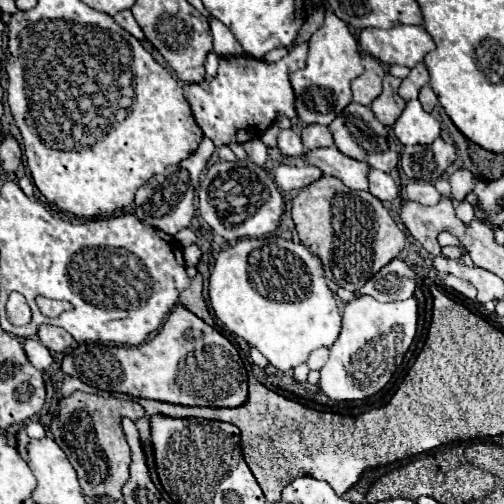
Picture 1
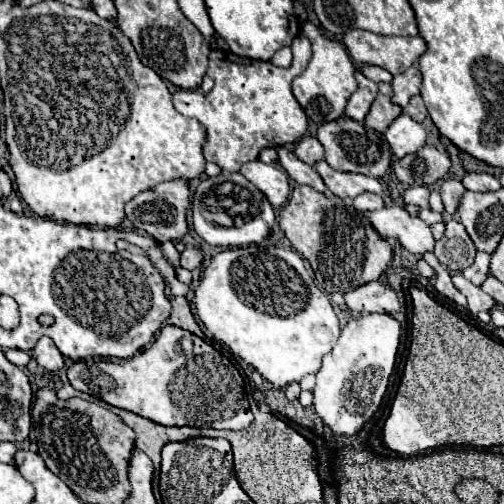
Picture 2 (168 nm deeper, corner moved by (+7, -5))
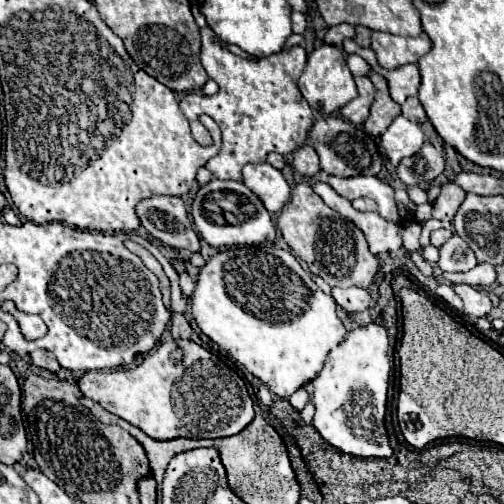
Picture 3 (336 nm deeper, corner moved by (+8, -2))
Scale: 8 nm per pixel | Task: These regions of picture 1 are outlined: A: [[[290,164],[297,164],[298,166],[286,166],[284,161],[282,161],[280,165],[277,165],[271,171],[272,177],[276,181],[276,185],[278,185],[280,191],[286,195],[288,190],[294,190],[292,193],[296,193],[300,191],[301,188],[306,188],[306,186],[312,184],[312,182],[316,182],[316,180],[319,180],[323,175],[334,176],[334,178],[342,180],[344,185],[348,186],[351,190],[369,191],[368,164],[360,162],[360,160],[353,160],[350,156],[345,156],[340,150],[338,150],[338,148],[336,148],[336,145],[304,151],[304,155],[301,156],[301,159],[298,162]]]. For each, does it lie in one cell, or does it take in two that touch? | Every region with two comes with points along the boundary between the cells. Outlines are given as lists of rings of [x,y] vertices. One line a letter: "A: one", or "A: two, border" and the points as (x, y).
A: two, border (299, 161), (315, 165), (323, 174)

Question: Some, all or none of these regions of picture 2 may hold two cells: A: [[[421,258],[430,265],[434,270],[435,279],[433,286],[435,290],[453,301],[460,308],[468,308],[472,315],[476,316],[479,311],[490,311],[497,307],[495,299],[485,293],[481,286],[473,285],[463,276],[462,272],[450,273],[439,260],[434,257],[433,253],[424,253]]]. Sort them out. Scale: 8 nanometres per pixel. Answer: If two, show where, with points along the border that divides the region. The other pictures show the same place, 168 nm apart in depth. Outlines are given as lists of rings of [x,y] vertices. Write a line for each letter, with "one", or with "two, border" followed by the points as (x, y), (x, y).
A: two, border (451, 273), (452, 284), (464, 296), (466, 307)

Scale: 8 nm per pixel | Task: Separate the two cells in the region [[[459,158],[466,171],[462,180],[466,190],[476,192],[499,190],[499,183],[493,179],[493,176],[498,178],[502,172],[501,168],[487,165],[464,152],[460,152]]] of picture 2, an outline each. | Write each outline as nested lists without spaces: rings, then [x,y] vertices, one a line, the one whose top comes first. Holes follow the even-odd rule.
[[[460,152],[459,158],[462,164],[462,167],[465,168],[466,172],[472,173],[487,173],[488,175],[493,175],[495,177],[499,177],[502,172],[501,168],[492,167],[491,165],[487,165],[487,163],[483,163],[483,161],[479,161],[468,153]]]
[[[466,172],[462,182],[463,187],[468,191],[484,192],[499,190],[499,183],[493,179],[493,175],[488,175],[487,173]]]

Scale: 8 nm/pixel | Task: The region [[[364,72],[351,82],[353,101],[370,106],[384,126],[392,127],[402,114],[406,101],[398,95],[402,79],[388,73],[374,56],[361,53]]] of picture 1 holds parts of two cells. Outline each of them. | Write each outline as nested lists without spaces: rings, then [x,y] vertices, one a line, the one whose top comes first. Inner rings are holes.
[[[361,53],[364,72],[351,82],[353,101],[368,106],[375,98],[378,98],[383,90],[383,79],[388,70],[383,63],[374,56]]]
[[[387,72],[383,79],[382,92],[372,101],[372,104],[369,104],[376,118],[389,128],[398,120],[406,104],[406,101],[398,95],[401,82],[402,79]]]

